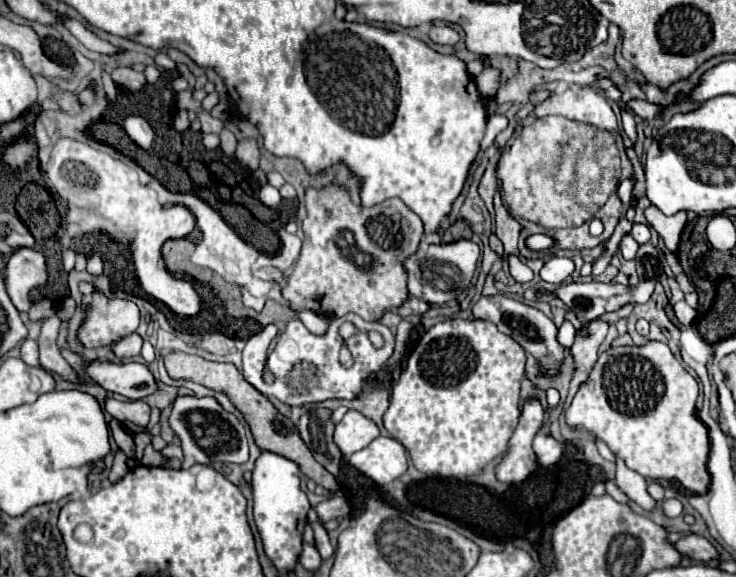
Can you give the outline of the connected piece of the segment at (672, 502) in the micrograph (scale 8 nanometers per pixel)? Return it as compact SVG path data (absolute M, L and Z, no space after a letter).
M664 499L662 511L666 517L678 517L682 513L682 503L678 499Z

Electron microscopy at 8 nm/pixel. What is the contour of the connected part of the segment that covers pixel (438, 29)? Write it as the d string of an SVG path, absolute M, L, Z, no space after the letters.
M432 25L430 31L428 31L428 37L438 45L458 43L458 33L452 27L446 27L446 25Z

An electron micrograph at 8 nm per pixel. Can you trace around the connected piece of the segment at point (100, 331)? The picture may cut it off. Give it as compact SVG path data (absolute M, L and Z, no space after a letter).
M82 283L80 291L84 293L84 305L90 305L86 323L78 331L84 347L106 347L136 331L140 313L132 301L110 301L88 283Z

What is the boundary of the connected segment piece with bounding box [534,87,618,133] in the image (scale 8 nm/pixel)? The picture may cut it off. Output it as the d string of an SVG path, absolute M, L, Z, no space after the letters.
M570 87L562 95L550 95L534 109L534 117L546 115L560 115L572 121L606 129L610 133L618 131L616 115L610 103L594 87Z

